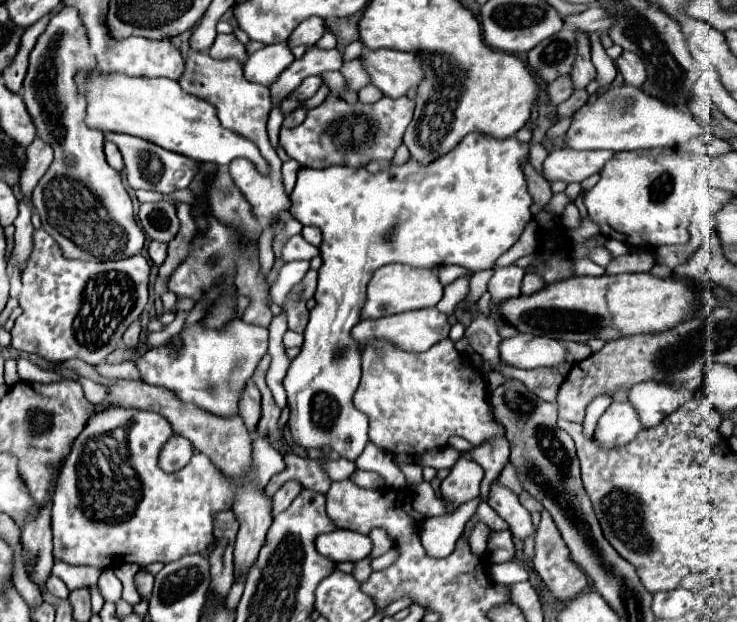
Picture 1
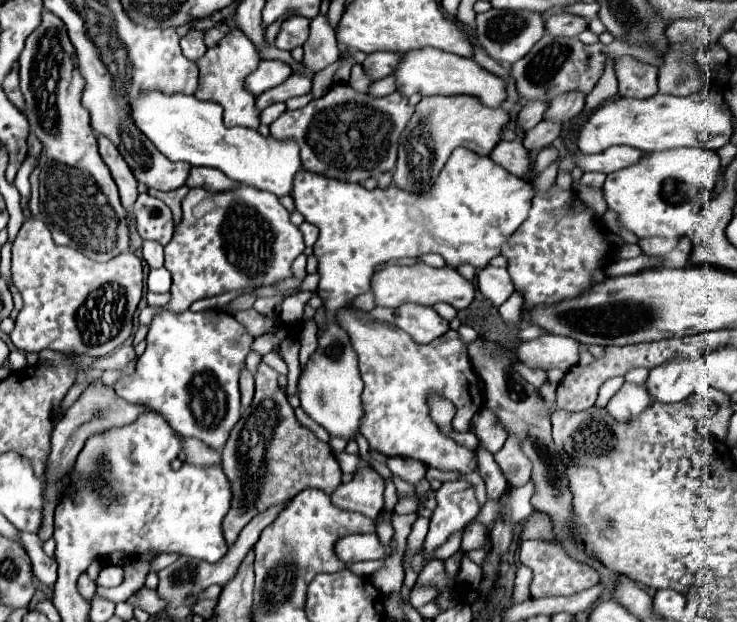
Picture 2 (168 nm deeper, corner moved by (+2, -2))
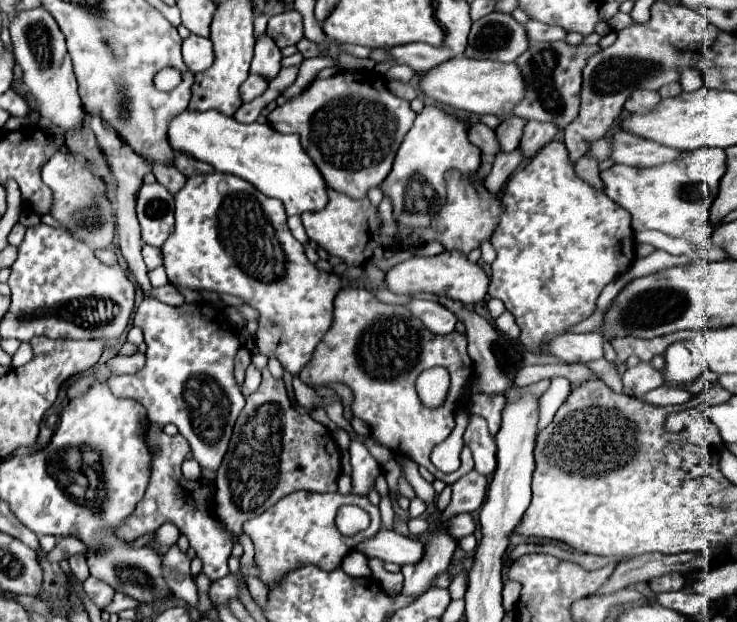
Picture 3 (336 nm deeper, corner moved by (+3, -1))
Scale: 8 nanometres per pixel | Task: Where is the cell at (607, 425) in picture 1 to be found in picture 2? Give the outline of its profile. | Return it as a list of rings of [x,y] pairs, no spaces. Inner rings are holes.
[[[624,382],[624,386],[614,394],[614,398],[608,402],[606,410],[620,422],[636,418],[648,404],[652,402],[646,384],[630,384]]]

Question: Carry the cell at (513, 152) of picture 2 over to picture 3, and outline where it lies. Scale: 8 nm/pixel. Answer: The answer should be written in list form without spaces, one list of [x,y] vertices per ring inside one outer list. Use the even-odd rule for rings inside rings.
[[[473,123],[473,125],[469,127],[469,131],[471,131],[471,133],[469,133],[469,139],[471,139],[477,147],[481,147],[481,151],[483,151],[485,155],[495,157],[495,155],[501,151],[495,131],[491,131],[487,125],[483,125],[483,123]]]

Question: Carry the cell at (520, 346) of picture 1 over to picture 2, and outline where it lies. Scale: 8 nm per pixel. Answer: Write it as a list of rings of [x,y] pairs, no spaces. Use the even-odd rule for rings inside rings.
[[[544,334],[536,340],[522,342],[518,346],[518,358],[530,368],[560,368],[570,370],[580,360],[582,344],[574,342],[572,338],[562,338],[556,334]]]

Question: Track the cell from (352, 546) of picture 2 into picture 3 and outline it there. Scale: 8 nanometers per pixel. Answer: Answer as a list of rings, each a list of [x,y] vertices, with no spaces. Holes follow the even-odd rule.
[[[381,529],[375,537],[361,541],[355,551],[365,557],[377,557],[381,561],[391,561],[397,565],[417,563],[423,557],[423,543],[419,539],[403,537],[395,531]]]

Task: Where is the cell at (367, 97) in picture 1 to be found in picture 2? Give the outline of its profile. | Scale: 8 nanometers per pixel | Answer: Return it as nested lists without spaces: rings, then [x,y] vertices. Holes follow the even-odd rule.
[[[386,76],[386,78],[382,78],[382,80],[372,82],[368,94],[372,94],[372,96],[386,96],[386,94],[392,94],[394,90],[396,90],[396,86],[394,86],[394,76]]]

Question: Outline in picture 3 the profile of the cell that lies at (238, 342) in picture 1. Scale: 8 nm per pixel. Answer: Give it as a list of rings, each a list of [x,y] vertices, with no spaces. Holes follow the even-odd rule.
[[[145,299],[137,307],[133,321],[145,333],[147,363],[135,375],[111,377],[107,381],[111,393],[115,397],[135,399],[137,403],[141,403],[147,409],[149,421],[153,421],[161,429],[167,423],[177,425],[179,433],[189,441],[195,461],[201,467],[217,469],[221,465],[225,451],[227,451],[235,419],[239,417],[239,413],[245,405],[245,397],[233,377],[233,357],[235,357],[237,349],[241,347],[237,333],[225,321],[225,315],[207,303],[201,303],[201,305],[185,303],[181,307],[171,307],[157,299]]]

